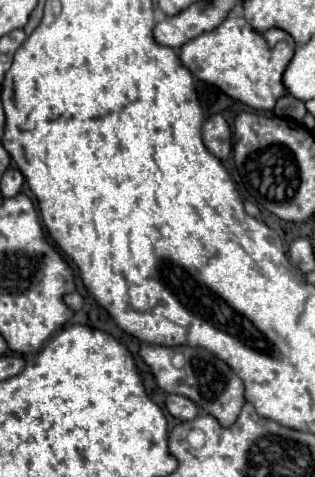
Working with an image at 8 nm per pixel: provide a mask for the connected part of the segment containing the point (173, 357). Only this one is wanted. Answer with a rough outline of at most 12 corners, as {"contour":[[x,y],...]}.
{"contour":[[142,344],[164,392],[190,398],[224,428],[242,380],[204,348]]}

